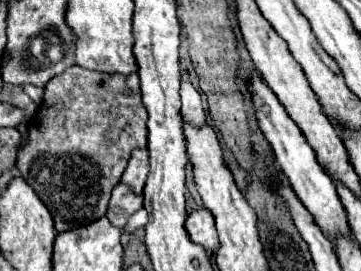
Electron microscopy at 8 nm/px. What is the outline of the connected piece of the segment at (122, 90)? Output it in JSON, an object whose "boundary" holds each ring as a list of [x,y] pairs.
{"boundary":[[[72,66],[46,84],[44,100],[28,122],[30,140],[18,150],[18,168],[50,210],[58,232],[86,226],[106,214],[110,192],[120,182],[130,152],[148,142],[146,118],[138,74],[110,76]]]}

